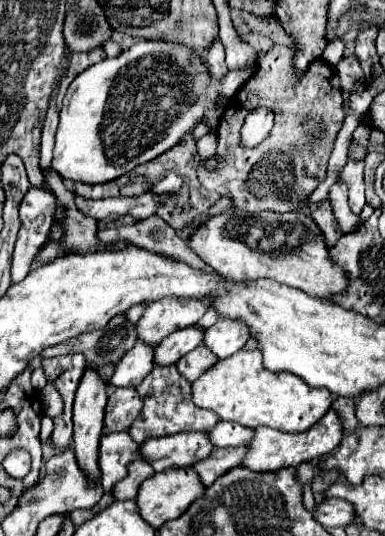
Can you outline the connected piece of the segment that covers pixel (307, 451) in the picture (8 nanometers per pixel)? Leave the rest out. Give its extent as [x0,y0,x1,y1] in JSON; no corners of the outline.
[243,409,345,471]

